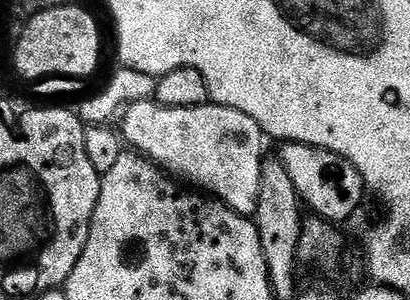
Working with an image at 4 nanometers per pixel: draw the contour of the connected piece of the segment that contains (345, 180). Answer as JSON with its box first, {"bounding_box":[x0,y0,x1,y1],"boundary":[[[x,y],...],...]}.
{"bounding_box":[279,142,367,222],"boundary":[[[285,142],[280,145],[279,159],[283,162],[283,166],[287,170],[287,174],[291,174],[291,182],[295,182],[295,190],[297,197],[301,200],[302,205],[306,209],[309,208],[314,217],[330,222],[338,222],[337,220],[349,220],[361,208],[365,196],[367,200],[367,189],[363,178],[359,174],[359,170],[355,170],[355,166],[351,166],[351,162],[347,162],[347,158],[343,158],[339,154],[335,154],[326,148],[316,148],[310,144],[295,144]]]}

